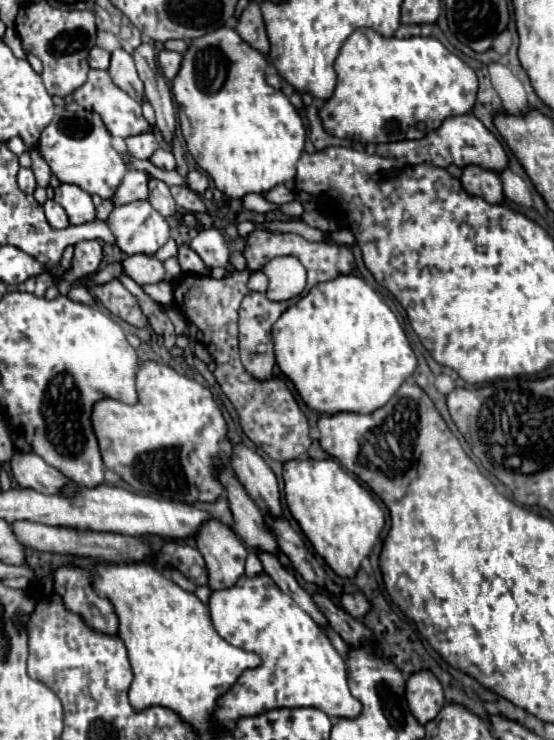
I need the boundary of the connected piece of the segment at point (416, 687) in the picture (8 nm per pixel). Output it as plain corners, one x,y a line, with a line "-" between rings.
419,670
411,674
411,678
407,680
405,698
411,714
421,724
427,724
429,720
433,720
445,704
441,682
429,670

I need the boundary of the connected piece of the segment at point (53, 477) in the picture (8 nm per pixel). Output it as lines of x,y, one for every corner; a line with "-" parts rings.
13,452
11,472
19,486
37,490
41,494
57,494
67,482
65,474
49,466
35,452

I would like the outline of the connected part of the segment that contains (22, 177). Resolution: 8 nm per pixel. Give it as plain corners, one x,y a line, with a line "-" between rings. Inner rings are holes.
21,168
19,174
17,174
17,180
19,180
19,188
27,194
33,194
35,188
37,188
37,182
35,182
35,176
33,176
33,170
31,168

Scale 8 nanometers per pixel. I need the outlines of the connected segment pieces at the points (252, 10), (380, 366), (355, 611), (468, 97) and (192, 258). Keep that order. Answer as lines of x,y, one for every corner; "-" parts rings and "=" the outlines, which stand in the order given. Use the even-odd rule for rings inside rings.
251,2
237,18
237,32
247,44
257,48
261,54
269,52
269,38
267,38
263,16
257,2
=
341,274
313,286
273,324
273,340
281,372
317,414
369,414
387,404
417,368
417,356
397,316
355,274
=
345,592
339,596
339,606
349,612
353,618
359,618
359,616
365,616
369,612
369,602
365,600
363,592
=
357,28
341,46
335,60
337,88
333,96
325,100
319,110
325,132
337,138
347,138
361,144
383,144
399,142
405,138
423,138
431,130
437,130
449,116
467,114
477,98
477,76
475,72
453,52
449,52
433,36
413,38
385,38
371,28
=
181,244
179,246
179,254
177,254
177,262
181,266
183,272
193,272
193,274
209,274
209,270
205,268
203,260
197,256
195,250
191,250
189,244

